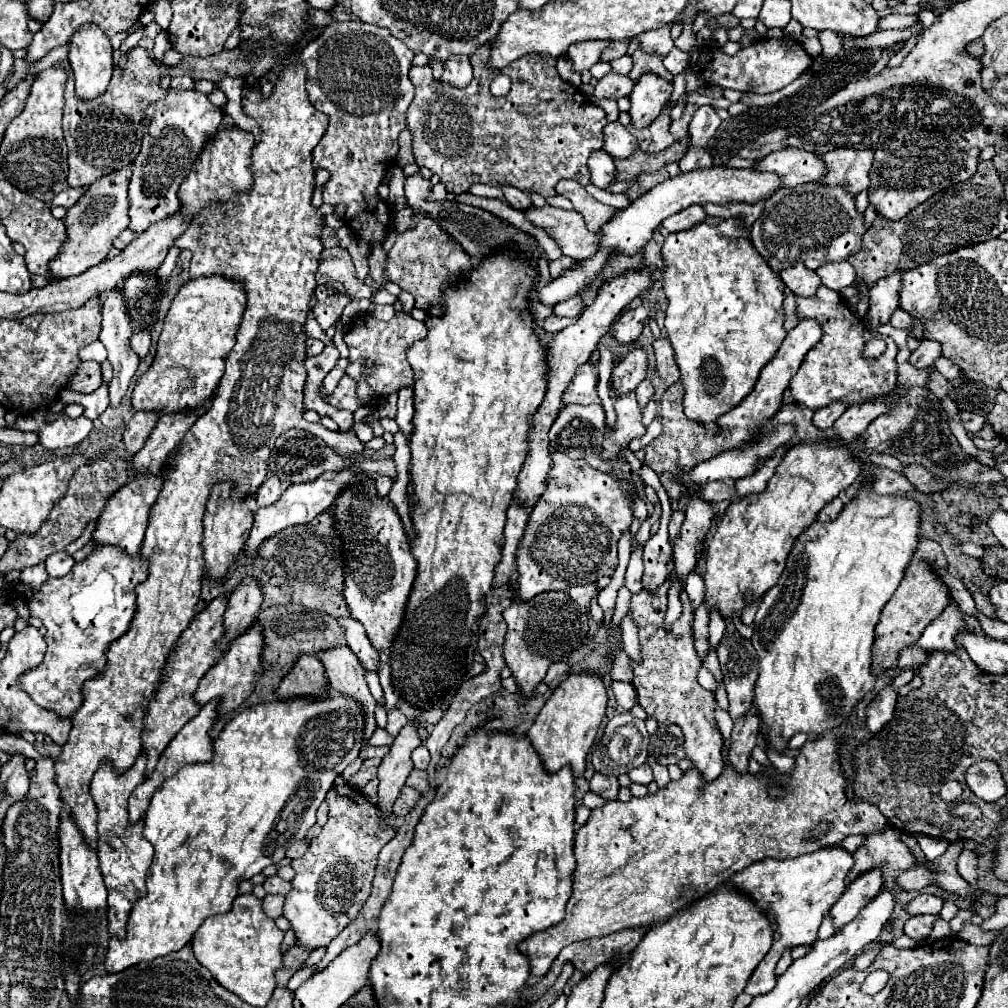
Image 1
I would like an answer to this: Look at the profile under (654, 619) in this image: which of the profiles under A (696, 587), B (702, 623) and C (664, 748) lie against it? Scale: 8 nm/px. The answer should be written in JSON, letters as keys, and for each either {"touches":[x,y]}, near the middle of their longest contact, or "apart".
{"A":{"touches":[689,600]},"B":{"touches":[693,622]},"C":{"touches":[681,733]}}

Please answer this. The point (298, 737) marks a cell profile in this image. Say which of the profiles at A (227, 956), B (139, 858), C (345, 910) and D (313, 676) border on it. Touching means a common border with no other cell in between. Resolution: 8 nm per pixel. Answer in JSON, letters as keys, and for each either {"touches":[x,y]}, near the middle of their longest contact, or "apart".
{"A":{"touches":[211,916]},"B":{"touches":[146,874]},"C":{"touches":[326,793]},"D":{"touches":[305,697]}}

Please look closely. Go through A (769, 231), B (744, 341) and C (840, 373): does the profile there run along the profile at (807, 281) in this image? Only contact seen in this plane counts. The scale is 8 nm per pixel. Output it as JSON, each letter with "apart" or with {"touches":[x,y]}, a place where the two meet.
{"A":{"touches":[796,263]},"B":{"touches":[782,279]},"C":{"touches":[809,296]}}

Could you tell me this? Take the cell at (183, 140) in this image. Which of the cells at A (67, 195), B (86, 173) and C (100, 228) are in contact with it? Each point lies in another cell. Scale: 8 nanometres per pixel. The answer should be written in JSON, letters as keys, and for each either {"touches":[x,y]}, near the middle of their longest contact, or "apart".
{"A":"apart","B":{"touches":[143,126]},"C":{"touches":[128,197]}}

